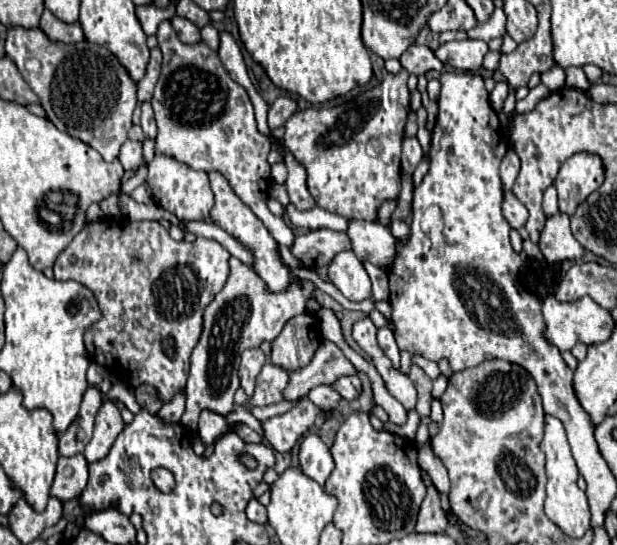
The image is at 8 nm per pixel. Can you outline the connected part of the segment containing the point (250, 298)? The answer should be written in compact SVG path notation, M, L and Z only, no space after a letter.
M231 256L229 266L231 274L227 284L205 308L203 332L191 354L191 372L185 388L187 400L185 412L181 416L181 426L185 426L189 432L197 430L197 418L201 410L213 410L221 416L233 412L233 394L239 388L237 368L243 350L257 348L263 340L273 342L289 318L305 312L305 302L315 290L311 282L303 280L303 286L291 282L285 294L269 294L265 290L265 282L261 282L261 278L257 278L257 274L241 260Z

